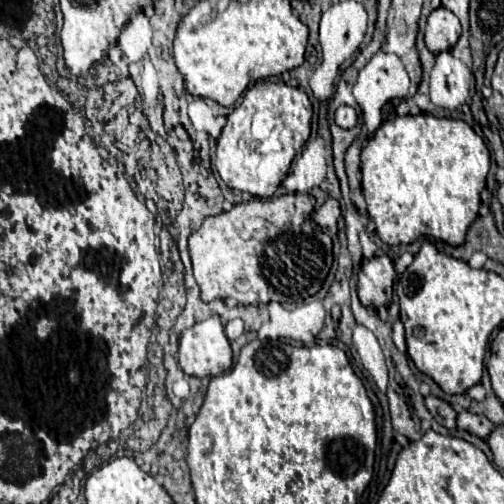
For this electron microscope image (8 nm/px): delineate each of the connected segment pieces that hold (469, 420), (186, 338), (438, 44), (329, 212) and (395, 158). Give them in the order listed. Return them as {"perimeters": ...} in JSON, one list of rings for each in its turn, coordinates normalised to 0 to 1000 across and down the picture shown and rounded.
{"perimeters":[[[[929,815],[909,819],[909,847],[952,871],[964,871],[980,855],[980,843],[960,823],[940,823]]],[[[437,629],[397,637],[357,665],[353,724],[381,748],[429,748],[456,732],[460,692]]],[[[869,14],[853,26],[845,42],[841,81],[853,105],[869,109],[877,101],[893,101],[913,77],[913,42],[889,18]]],[[[651,391],[647,403],[623,423],[623,438],[635,446],[635,450],[651,450],[651,454],[663,454],[667,442],[675,435],[675,407],[667,395]]],[[[849,224],[786,232],[762,240],[730,276],[714,315],[718,383],[758,482],[821,482],[833,470],[869,474],[897,490],[925,482],[972,335],[968,292],[937,252]]]]}

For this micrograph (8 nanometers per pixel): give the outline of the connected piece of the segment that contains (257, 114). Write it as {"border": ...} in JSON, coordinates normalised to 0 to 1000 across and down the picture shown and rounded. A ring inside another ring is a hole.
{"border":[[[504,165],[480,204],[452,228],[429,288],[429,335],[440,359],[464,379],[488,379],[532,395],[571,347],[579,315],[615,272],[619,204],[595,173],[567,165]]]}

